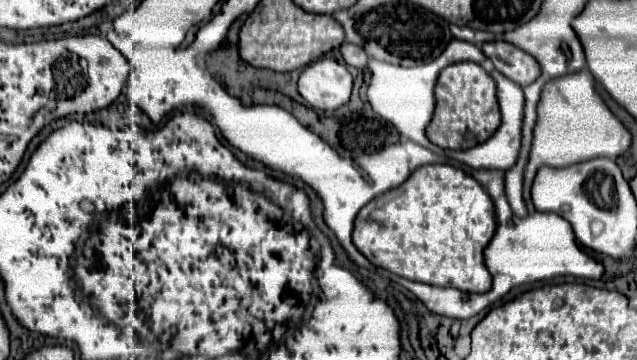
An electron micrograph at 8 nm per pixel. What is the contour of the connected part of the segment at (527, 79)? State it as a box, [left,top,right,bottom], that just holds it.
[482,41,540,87]

